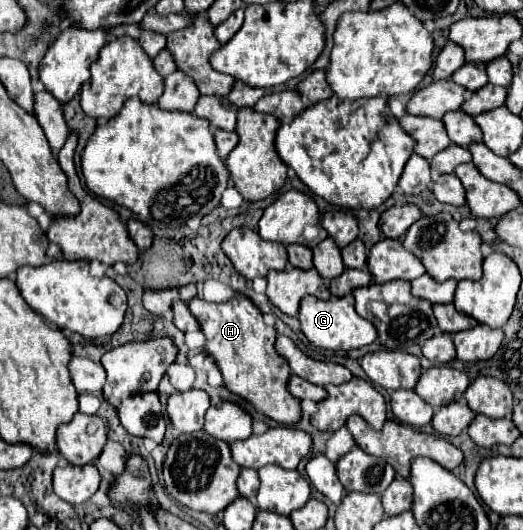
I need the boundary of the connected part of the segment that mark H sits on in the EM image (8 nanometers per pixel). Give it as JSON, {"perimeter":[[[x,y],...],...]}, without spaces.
{"perimeter":[[[236,294],[234,298],[220,304],[192,298],[190,310],[206,336],[204,350],[214,356],[218,368],[222,370],[224,386],[252,402],[256,410],[270,416],[272,420],[282,424],[296,424],[300,420],[300,400],[288,390],[290,366],[286,358],[274,350],[276,330],[264,322],[260,308],[244,294]]]}

